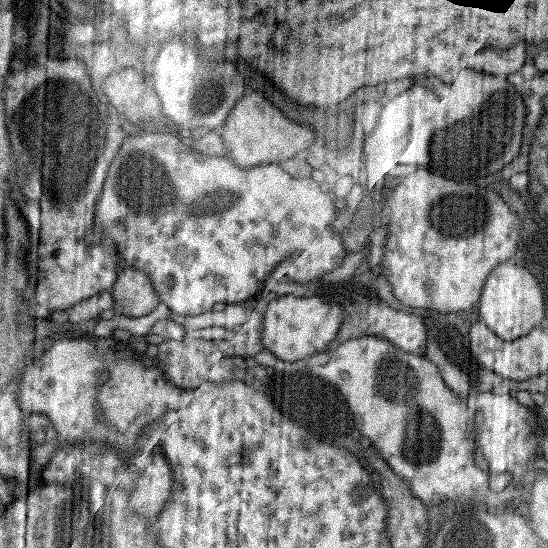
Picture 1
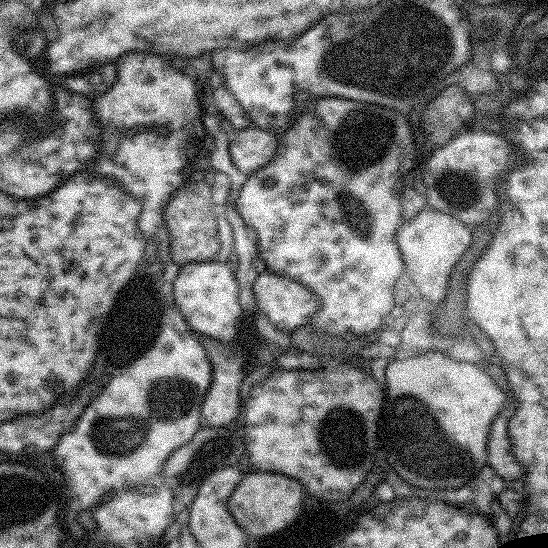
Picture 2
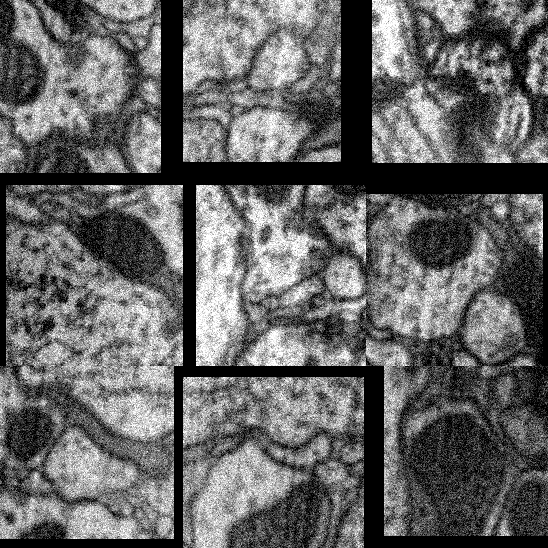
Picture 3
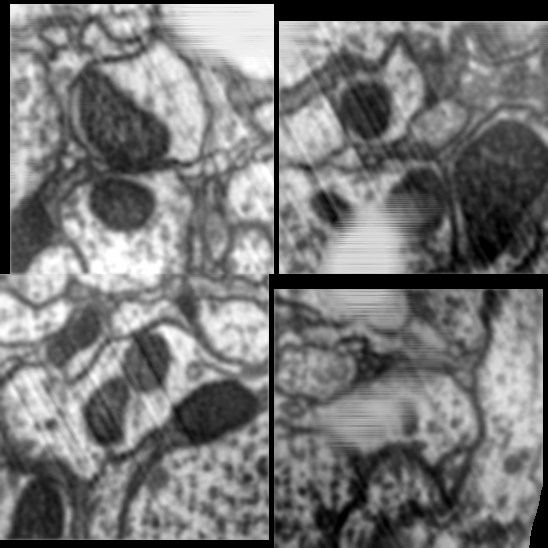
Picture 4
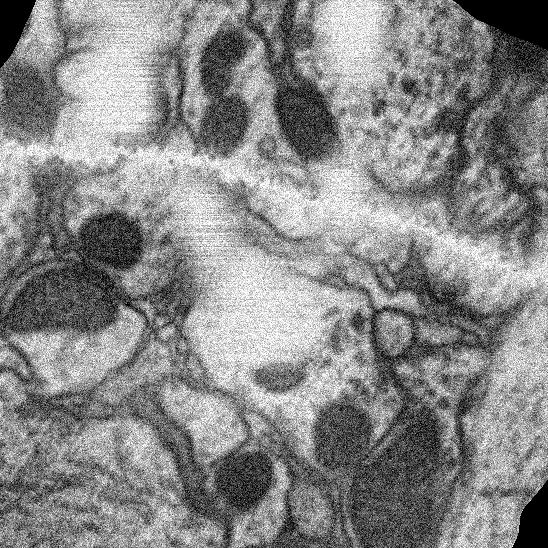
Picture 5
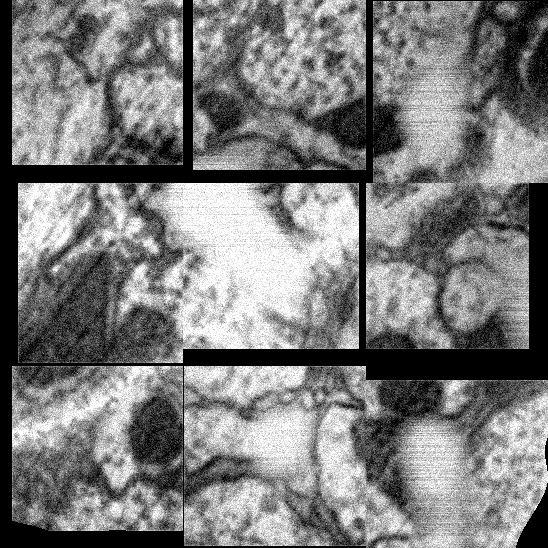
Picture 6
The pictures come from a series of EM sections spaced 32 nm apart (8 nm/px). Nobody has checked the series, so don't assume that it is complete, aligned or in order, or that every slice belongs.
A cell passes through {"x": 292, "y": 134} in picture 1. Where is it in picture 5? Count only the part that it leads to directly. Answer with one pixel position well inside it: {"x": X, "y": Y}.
{"x": 211, "y": 419}

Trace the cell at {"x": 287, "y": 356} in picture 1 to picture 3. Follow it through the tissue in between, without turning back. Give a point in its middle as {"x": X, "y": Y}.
{"x": 262, "y": 140}

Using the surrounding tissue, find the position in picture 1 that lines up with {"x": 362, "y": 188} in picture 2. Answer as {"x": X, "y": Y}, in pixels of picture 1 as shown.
{"x": 191, "y": 191}

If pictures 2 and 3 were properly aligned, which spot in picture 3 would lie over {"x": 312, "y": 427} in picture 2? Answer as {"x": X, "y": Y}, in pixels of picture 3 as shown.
{"x": 425, "y": 271}

